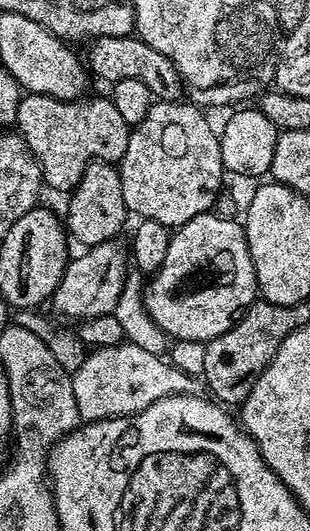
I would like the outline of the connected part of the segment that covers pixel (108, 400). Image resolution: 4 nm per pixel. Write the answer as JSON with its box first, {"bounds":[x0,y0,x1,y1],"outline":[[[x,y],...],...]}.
{"bounds":[71,342,202,423],"outline":[[[132,342],[121,343],[114,353],[114,359],[108,361],[102,352],[89,353],[71,375],[80,419],[85,423],[96,422],[98,419],[129,417],[171,394],[201,393],[202,384],[197,377],[181,367],[178,368],[182,371],[172,368],[165,363],[163,357],[150,354]]]}

